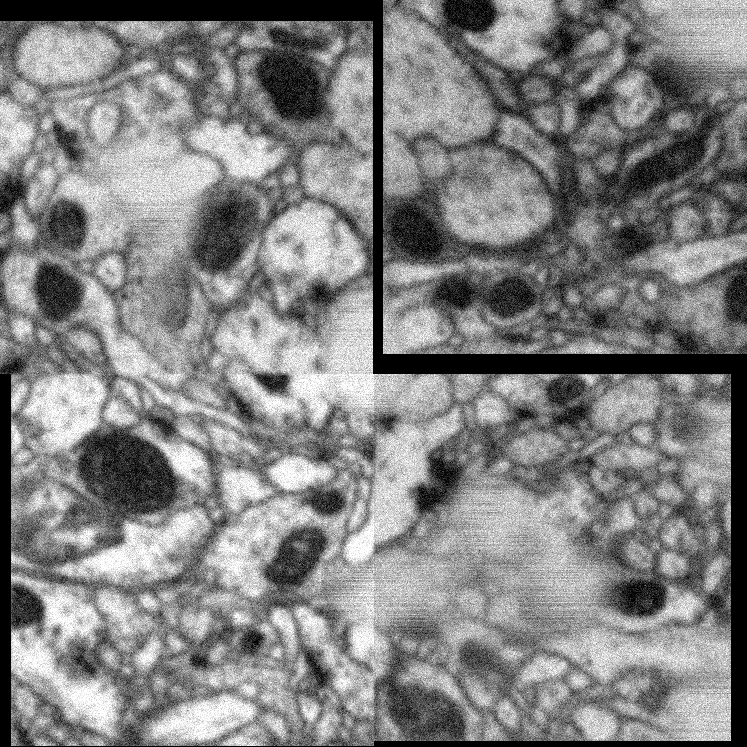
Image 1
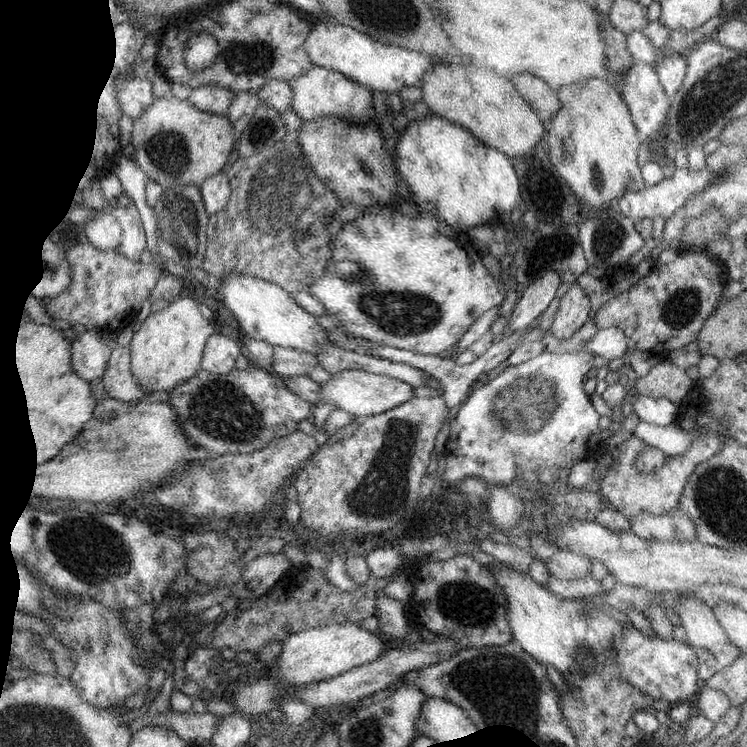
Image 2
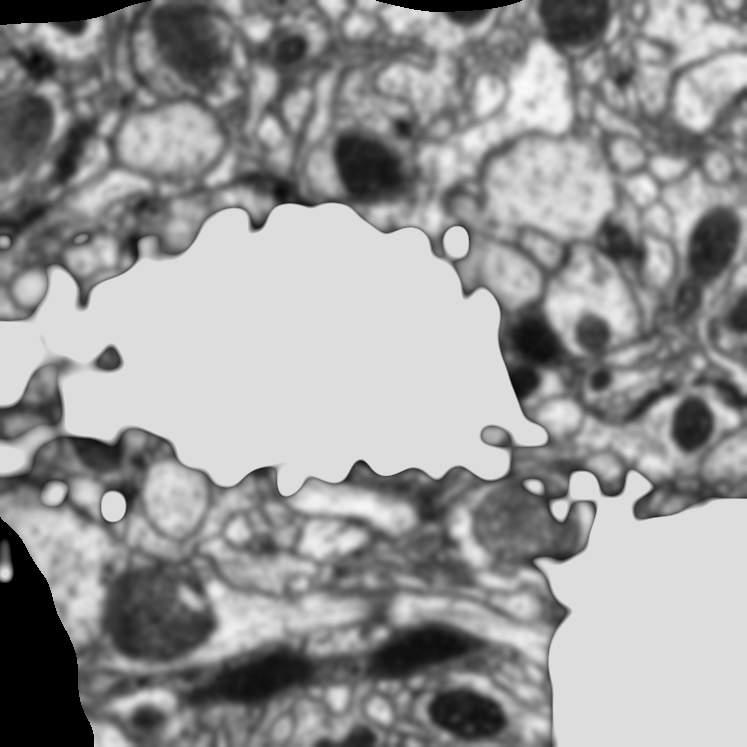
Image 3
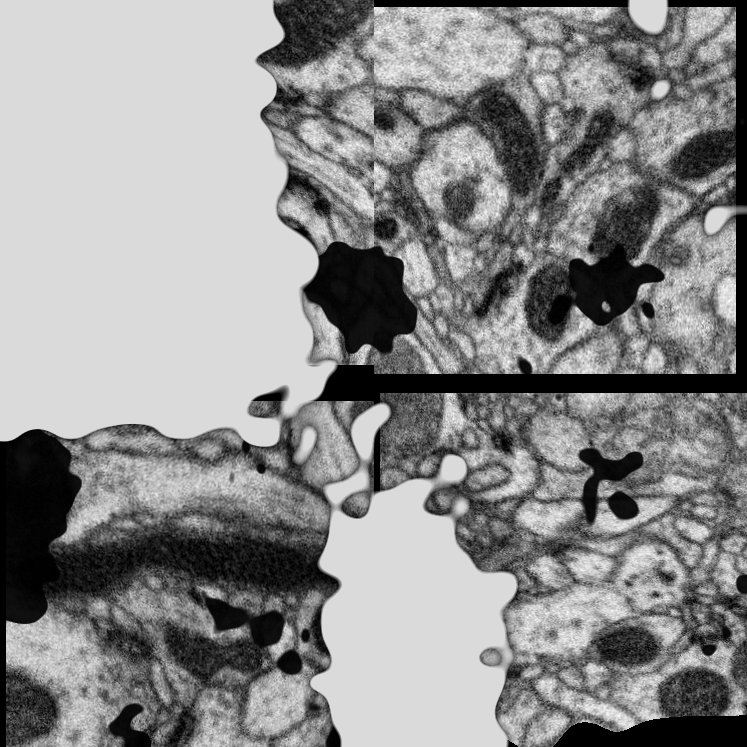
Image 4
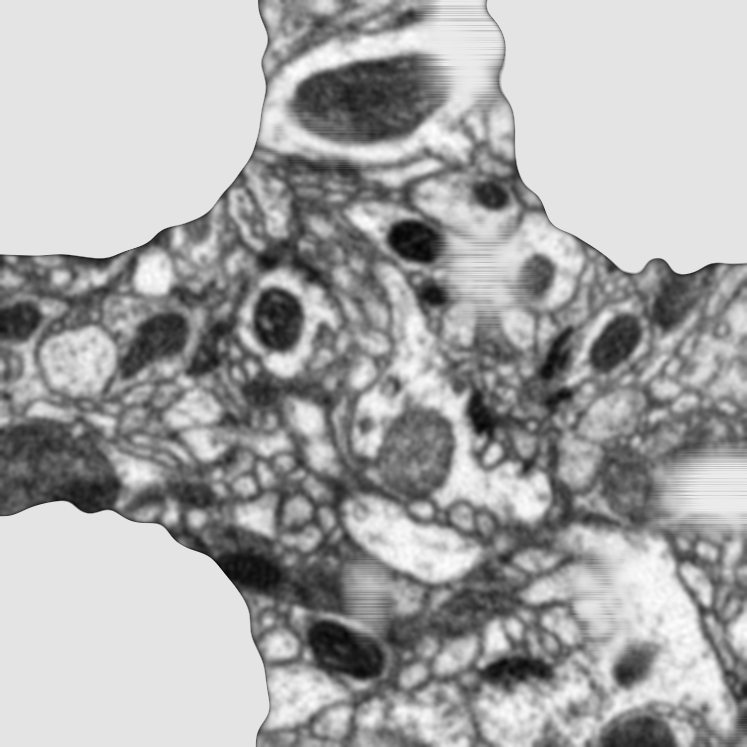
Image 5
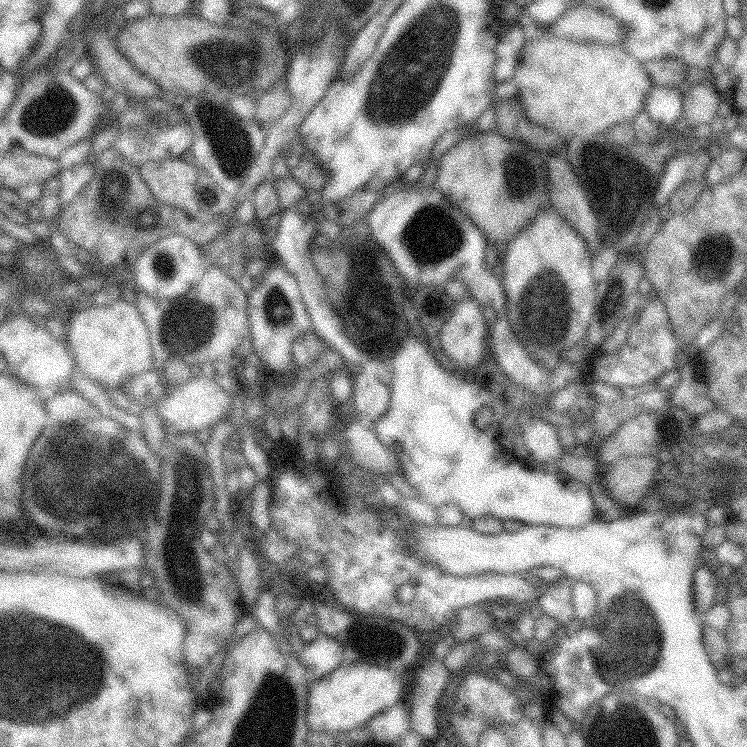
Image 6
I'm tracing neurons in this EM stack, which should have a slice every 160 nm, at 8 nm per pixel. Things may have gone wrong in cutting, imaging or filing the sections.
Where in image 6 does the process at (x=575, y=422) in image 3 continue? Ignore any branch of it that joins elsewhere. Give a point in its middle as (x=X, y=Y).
(x=464, y=338)

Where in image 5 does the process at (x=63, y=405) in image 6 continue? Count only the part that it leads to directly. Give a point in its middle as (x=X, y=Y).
(x=64, y=413)

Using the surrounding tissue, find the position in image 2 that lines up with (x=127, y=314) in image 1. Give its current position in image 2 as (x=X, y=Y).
(x=223, y=232)

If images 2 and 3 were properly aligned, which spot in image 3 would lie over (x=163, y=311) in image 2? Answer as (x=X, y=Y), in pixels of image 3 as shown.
(x=164, y=469)

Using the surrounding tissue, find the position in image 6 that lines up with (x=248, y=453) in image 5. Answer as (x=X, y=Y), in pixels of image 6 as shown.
(x=274, y=450)

